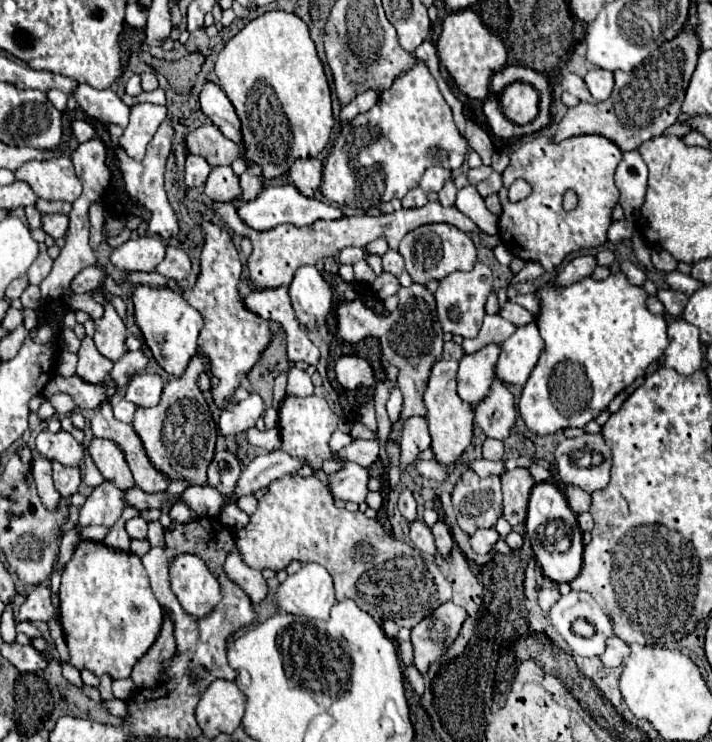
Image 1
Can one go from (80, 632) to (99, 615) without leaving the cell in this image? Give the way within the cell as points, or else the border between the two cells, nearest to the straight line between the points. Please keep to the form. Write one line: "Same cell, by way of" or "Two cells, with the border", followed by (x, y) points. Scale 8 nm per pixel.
Same cell, by way of (88, 621)

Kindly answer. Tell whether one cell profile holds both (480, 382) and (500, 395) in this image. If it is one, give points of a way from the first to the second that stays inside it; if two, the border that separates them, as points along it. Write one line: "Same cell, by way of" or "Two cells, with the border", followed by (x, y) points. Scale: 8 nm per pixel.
Two cells, with the border (473, 409), (481, 401), (484, 401), (489, 396), (492, 384), (495, 382), (495, 379), (498, 378)

